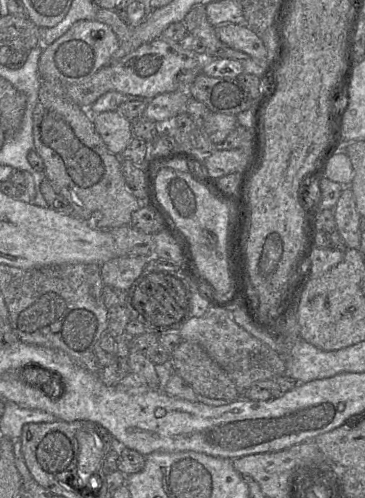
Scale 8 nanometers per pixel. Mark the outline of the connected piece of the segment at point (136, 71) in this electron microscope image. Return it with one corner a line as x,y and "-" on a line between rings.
162,37
141,45
139,48
118,61
109,62
87,81
65,85
70,99
81,108
89,108
101,95
108,91
117,91
127,95
136,95
152,99
163,93
179,88
179,75
194,69
198,64
198,54

